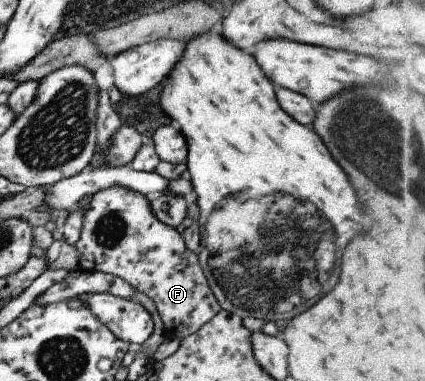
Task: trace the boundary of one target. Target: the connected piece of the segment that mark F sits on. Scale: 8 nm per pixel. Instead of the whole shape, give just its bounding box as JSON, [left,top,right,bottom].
[45,186,219,339]

